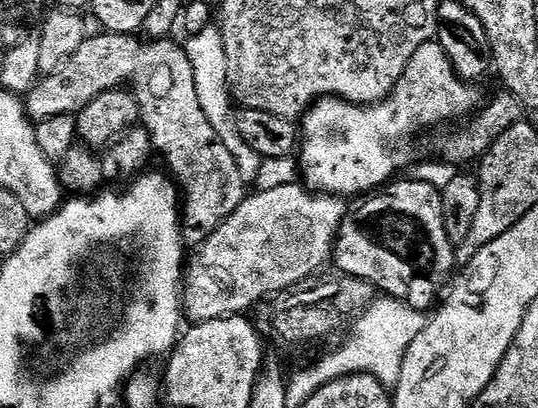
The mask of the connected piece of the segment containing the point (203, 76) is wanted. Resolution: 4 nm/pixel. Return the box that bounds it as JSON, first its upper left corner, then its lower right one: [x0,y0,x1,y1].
[184,24,263,185]

